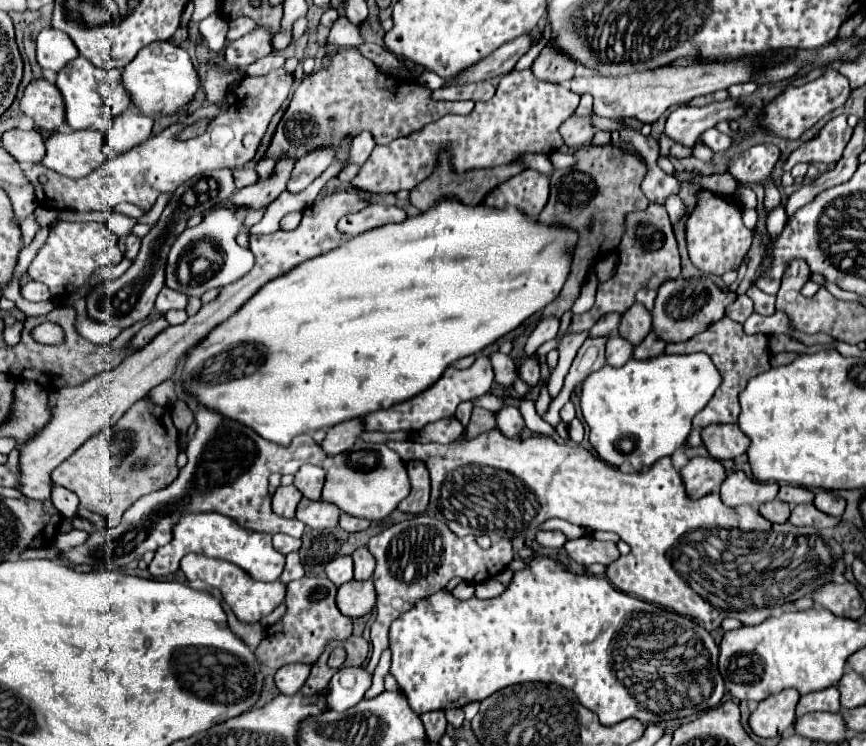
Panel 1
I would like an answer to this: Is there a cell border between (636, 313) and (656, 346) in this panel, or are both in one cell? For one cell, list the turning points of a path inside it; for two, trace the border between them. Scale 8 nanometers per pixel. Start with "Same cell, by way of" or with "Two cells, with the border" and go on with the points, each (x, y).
Two cells, with the border (634, 346), (637, 346), (639, 343), (641, 343), (641, 341), (645, 339), (645, 337), (652, 330)

